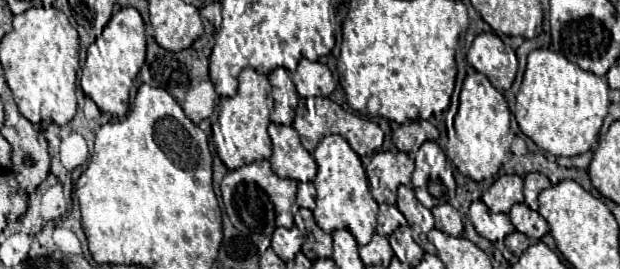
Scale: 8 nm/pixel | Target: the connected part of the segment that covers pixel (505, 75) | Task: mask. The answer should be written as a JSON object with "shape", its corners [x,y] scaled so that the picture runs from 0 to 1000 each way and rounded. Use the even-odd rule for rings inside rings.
{"shape":[[[774,123],[774,130],[768,130],[752,219],[768,264],[781,271],[803,338],[823,331],[823,316],[826,316],[835,260],[835,223],[831,190],[816,171],[800,123]]]}

